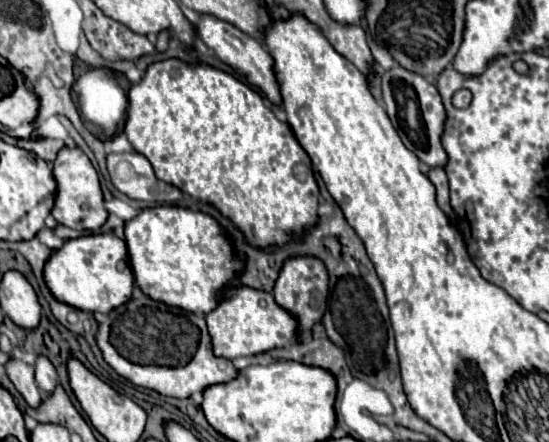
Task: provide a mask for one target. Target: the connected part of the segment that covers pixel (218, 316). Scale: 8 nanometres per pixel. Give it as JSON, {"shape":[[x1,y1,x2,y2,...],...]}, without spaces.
{"shape":[[224,287,218,293,218,307,206,315,206,325,212,337,212,351,216,357,236,359,258,355,274,347,282,347,296,339,296,319,276,305,274,297,266,291,252,287]]}

